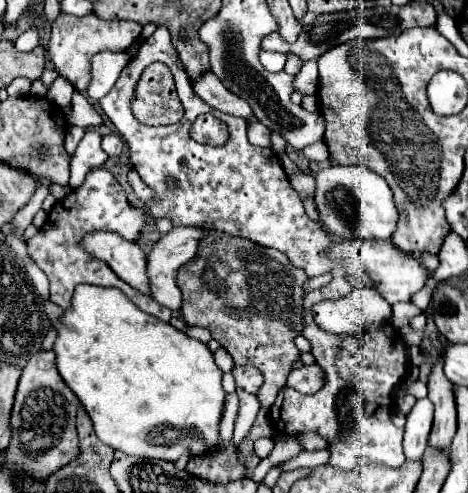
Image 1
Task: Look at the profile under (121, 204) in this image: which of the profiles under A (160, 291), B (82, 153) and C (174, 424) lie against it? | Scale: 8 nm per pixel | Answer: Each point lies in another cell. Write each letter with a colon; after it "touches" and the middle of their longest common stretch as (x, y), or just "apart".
A: touches (159, 303)
B: touches (87, 176)
C: touches (122, 293)

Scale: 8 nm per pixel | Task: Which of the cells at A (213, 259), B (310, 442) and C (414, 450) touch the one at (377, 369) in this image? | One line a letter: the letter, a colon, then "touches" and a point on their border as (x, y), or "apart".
A: touches (301, 322)
B: touches (317, 434)
C: touches (402, 444)

